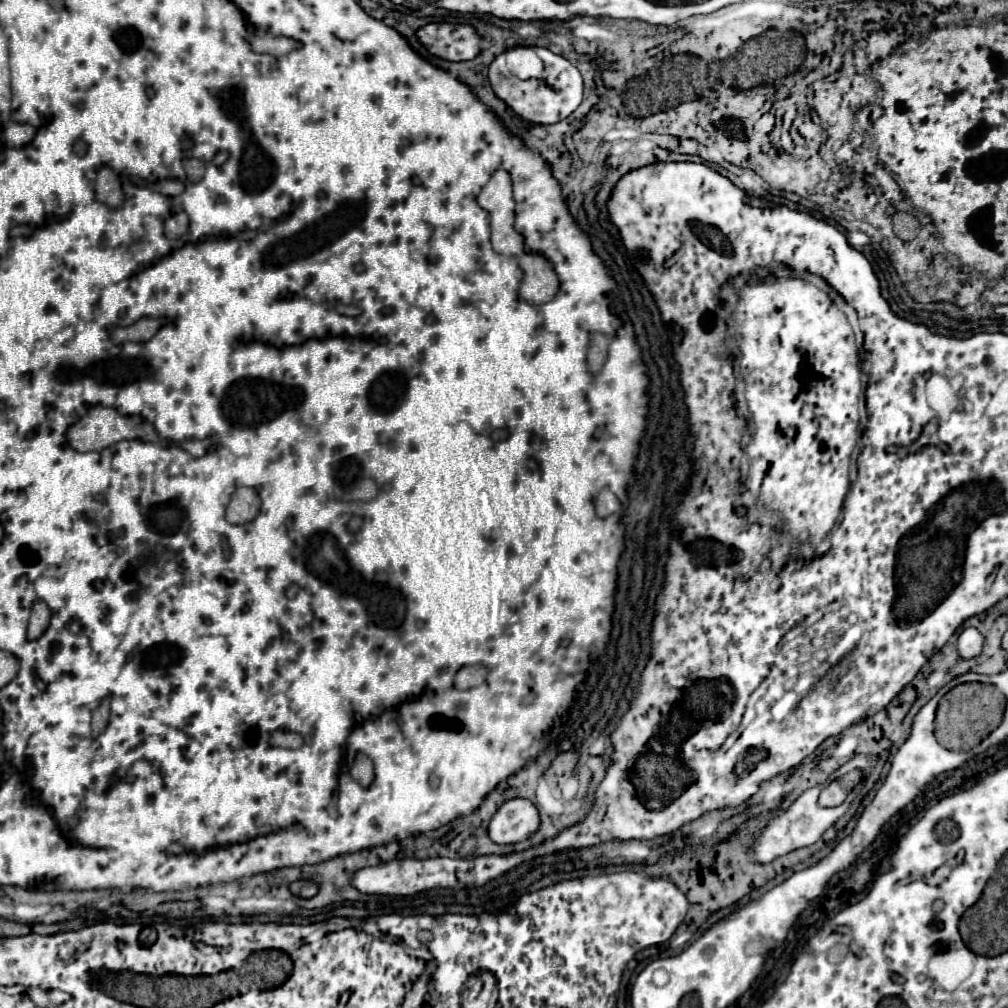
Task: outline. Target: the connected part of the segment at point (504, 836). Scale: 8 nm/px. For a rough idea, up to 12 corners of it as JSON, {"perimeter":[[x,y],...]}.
{"perimeter":[[510,799],[492,817],[494,843],[526,841],[540,827],[532,801]]}

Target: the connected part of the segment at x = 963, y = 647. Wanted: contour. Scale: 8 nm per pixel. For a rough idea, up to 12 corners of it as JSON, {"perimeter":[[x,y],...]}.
{"perimeter":[[974,627],[958,637],[960,659],[978,657],[984,637]]}

